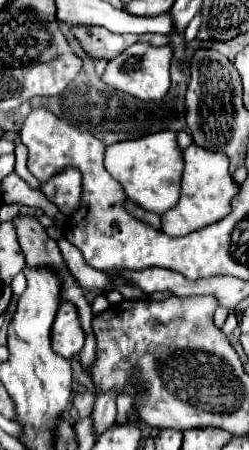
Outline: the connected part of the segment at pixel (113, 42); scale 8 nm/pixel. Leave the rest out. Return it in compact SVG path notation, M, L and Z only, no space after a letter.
M70 26L70 32L92 60L112 60L136 42L148 42L152 46L164 46L170 42L170 36L162 34L114 34L100 26Z

